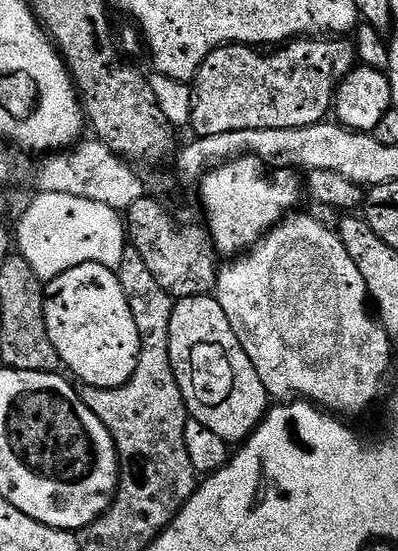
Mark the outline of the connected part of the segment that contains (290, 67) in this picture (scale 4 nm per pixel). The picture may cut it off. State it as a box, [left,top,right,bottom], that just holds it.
[190,39,355,137]

